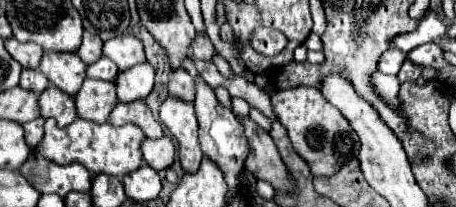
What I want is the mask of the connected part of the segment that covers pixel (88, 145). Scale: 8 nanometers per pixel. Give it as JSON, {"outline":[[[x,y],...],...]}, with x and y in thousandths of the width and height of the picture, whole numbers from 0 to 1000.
{"outline":[[[107,570],[99,589],[99,657],[90,676],[90,696],[81,705],[81,725],[116,773],[121,792],[160,792],[160,783],[178,783],[200,841],[235,841],[235,821],[257,821],[243,831],[239,850],[274,850],[261,831],[292,831],[305,802],[314,802],[314,754],[309,754],[309,686],[318,676],[318,647],[309,638],[309,618],[300,618],[296,599],[279,599],[279,609],[243,609],[243,599],[204,599],[191,580],[164,580],[160,599],[129,618],[121,599],[116,570]]]}

